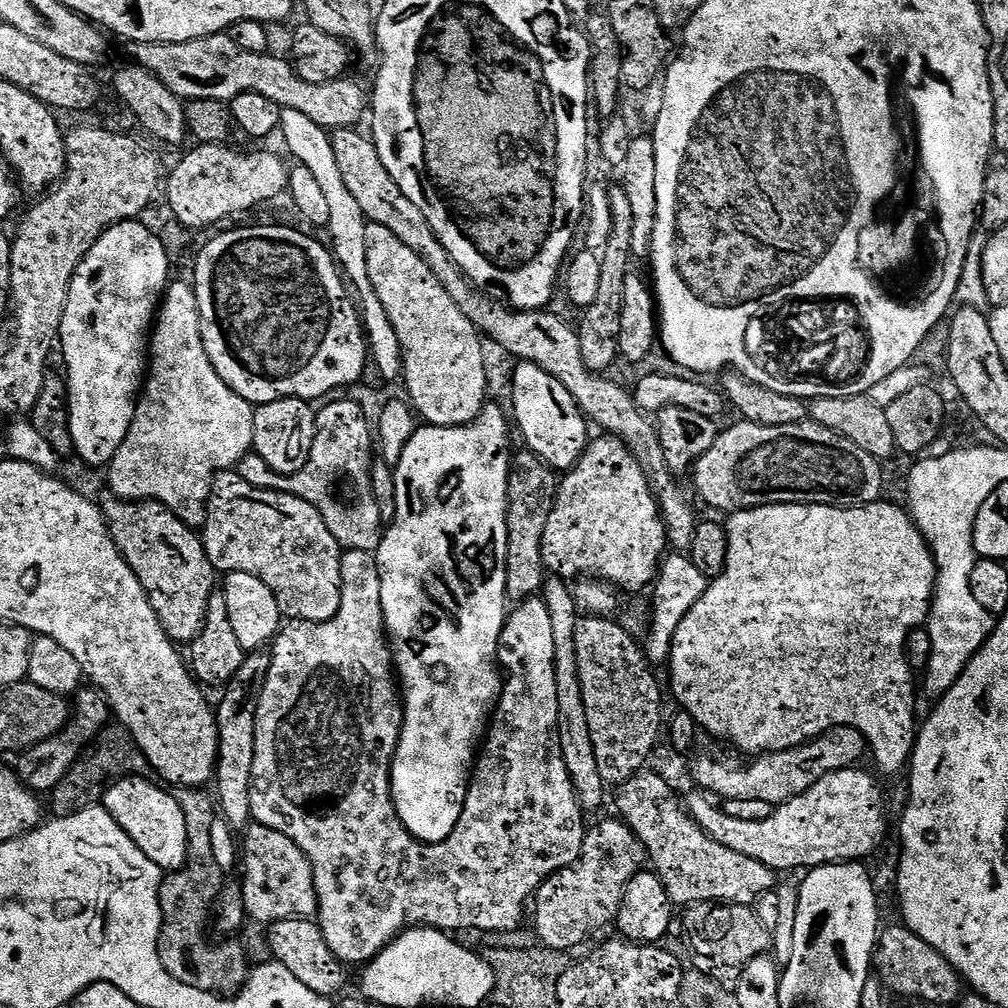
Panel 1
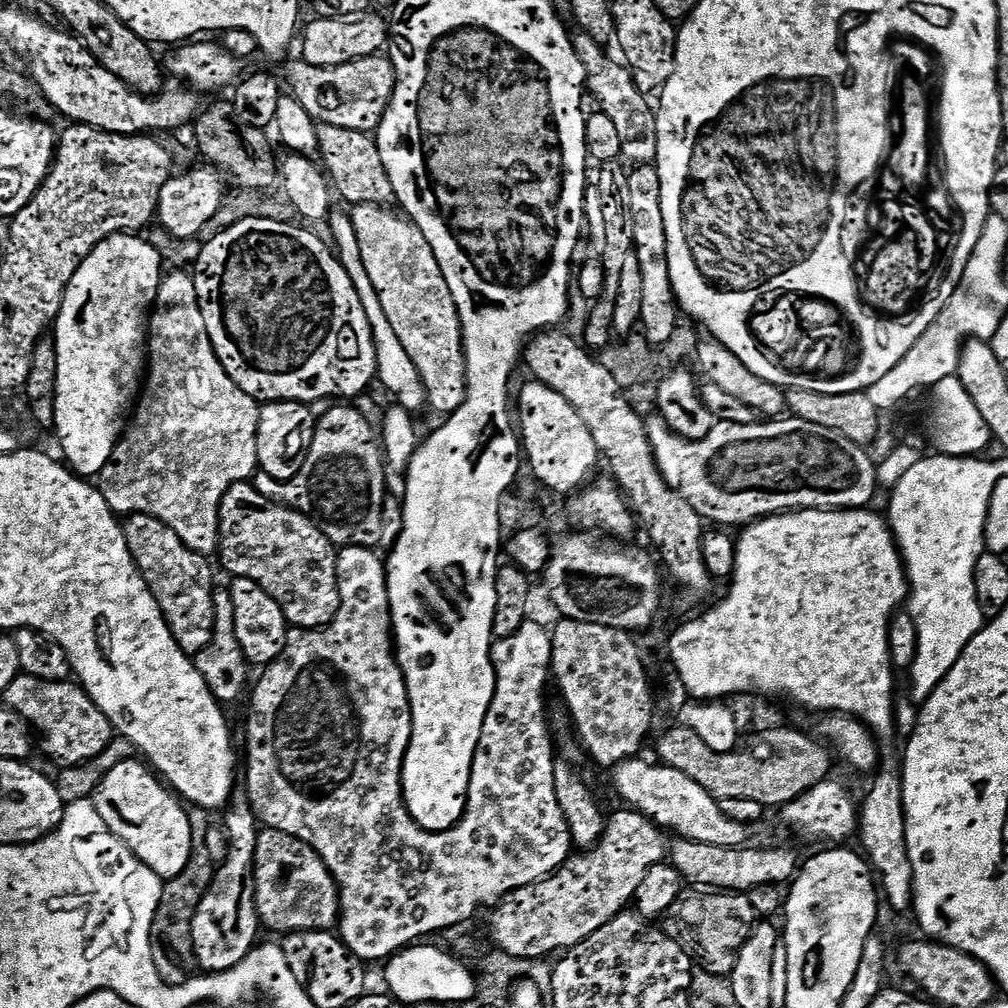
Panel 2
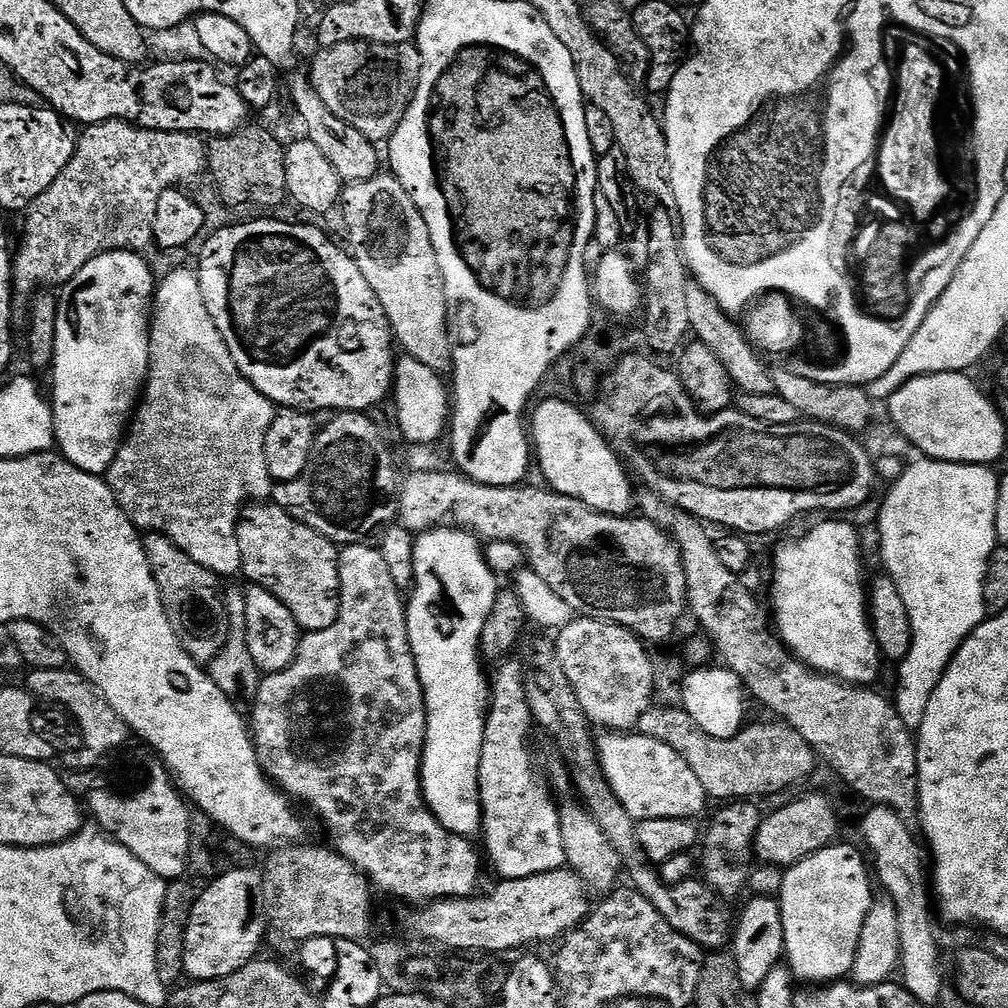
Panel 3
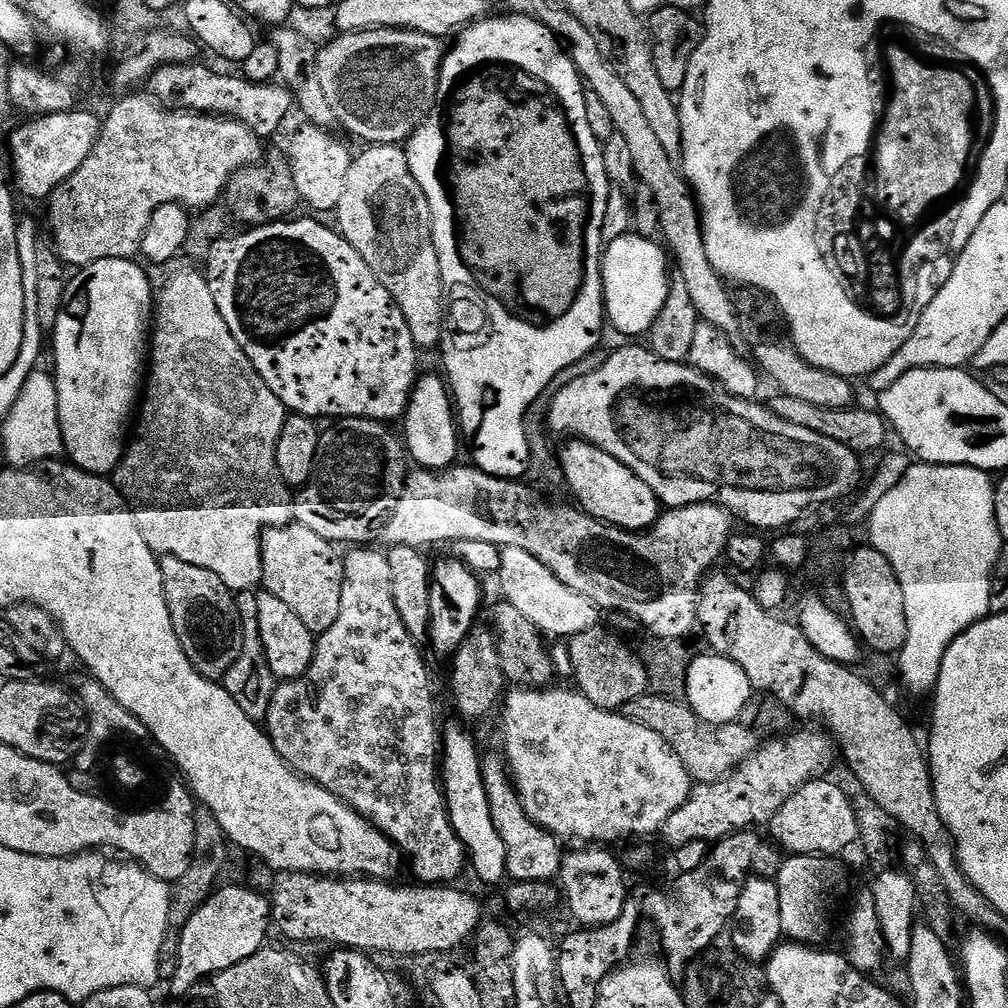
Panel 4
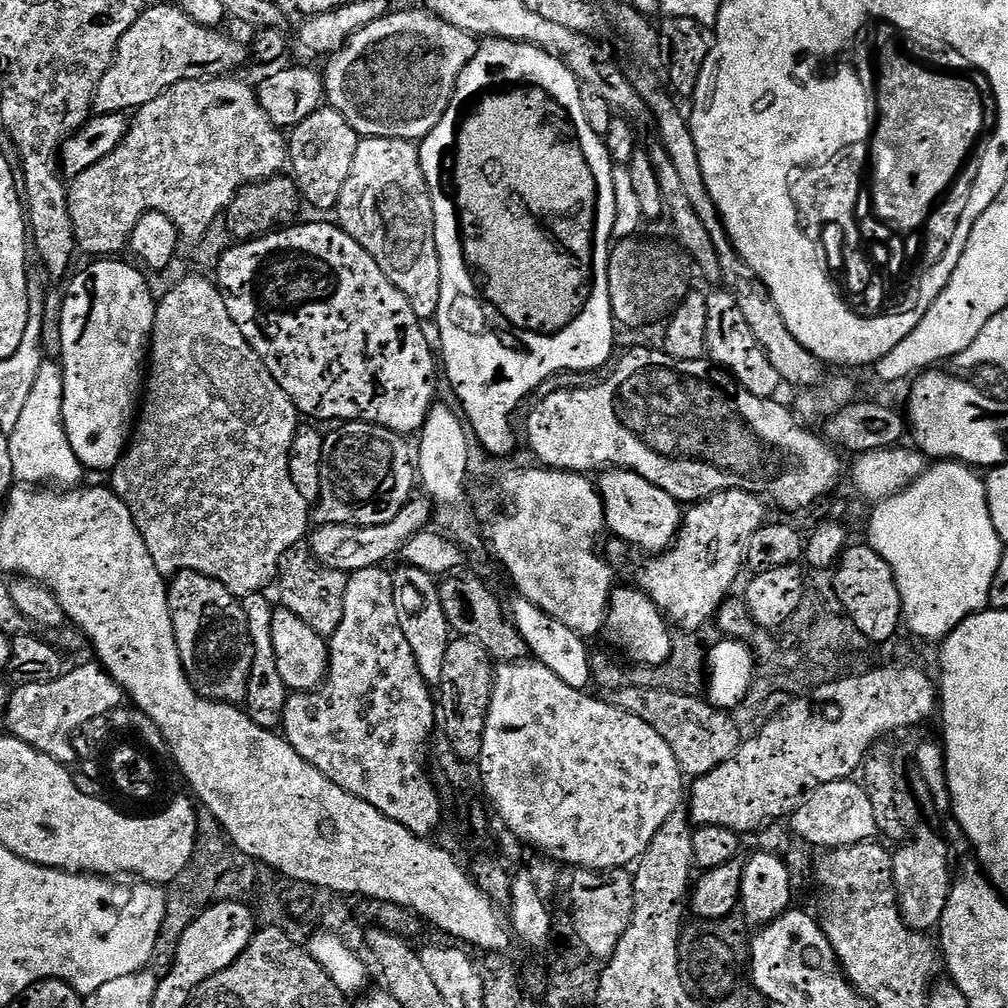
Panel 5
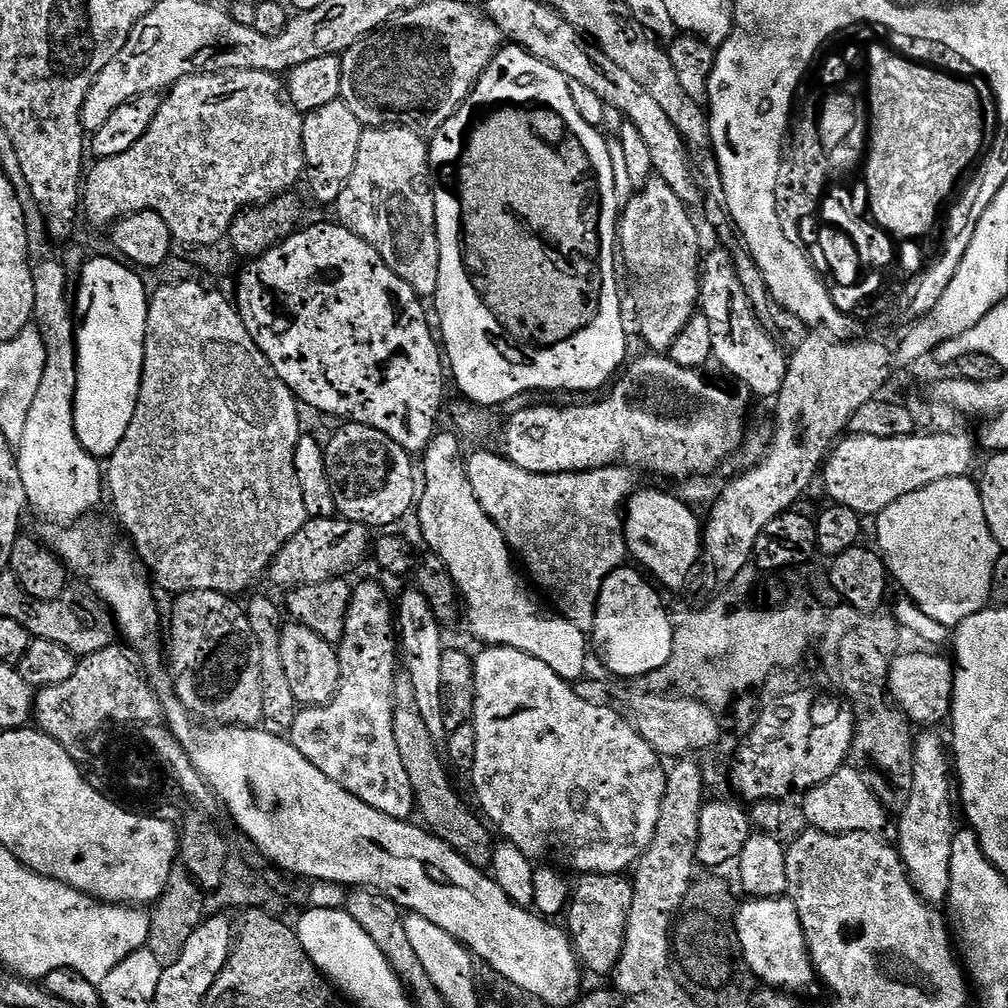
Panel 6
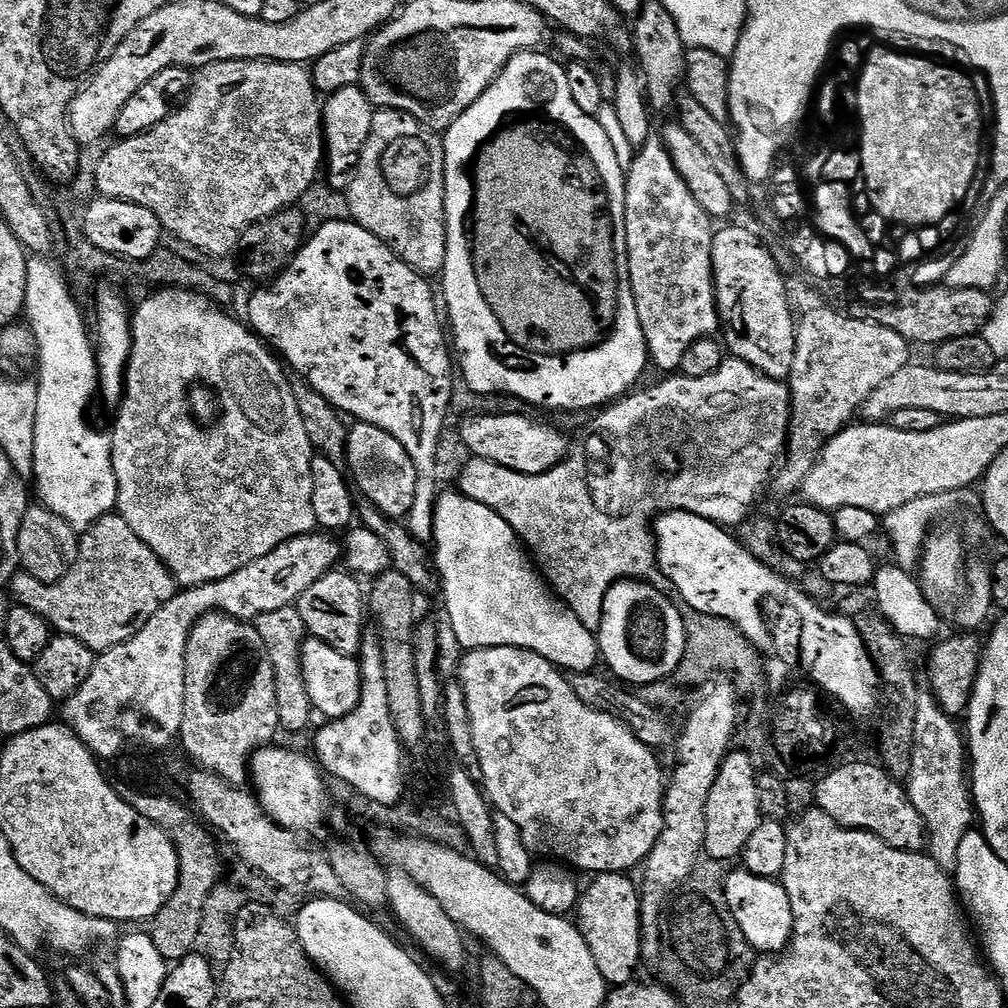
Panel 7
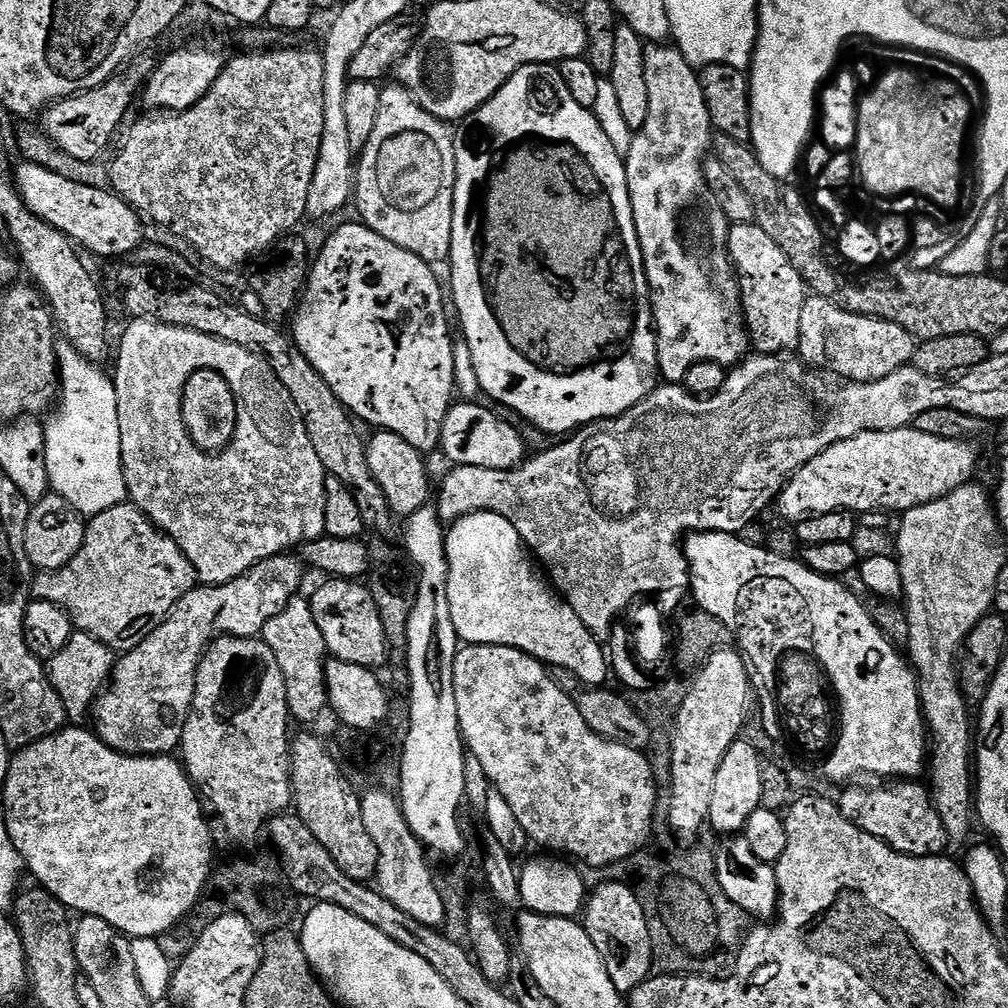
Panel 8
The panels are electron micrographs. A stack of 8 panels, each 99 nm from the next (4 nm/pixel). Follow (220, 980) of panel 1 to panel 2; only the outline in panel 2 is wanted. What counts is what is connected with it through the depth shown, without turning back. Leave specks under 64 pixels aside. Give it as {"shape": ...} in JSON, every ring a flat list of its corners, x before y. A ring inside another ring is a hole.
{"shape":[[195,806,187,809,190,822,190,834,192,835,192,853,188,868,182,870,182,874,175,876,173,880,165,883,162,890,162,898,158,902,158,910,154,918,154,926,150,930,150,942,154,954,154,970,158,970,160,977,168,984,185,984,193,979,198,965,194,954,194,942,192,941,192,919,206,894,206,890,216,877,218,864,211,860,206,848,206,834,210,825,209,809]]}

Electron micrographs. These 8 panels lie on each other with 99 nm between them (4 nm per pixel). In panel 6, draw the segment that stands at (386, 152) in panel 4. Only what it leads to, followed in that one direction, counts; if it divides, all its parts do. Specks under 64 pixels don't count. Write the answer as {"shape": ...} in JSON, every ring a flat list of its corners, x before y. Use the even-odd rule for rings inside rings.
{"shape":[[369,128,362,134,362,142,358,142,358,162,354,166,354,174,350,174,350,182,342,190,342,194,336,200,334,211,337,212,339,223,343,224,358,238,362,238,402,278,421,298,435,297,438,290,438,274,440,273,440,247,438,246,438,234,436,233,436,194,434,191,434,176,428,166,428,146,429,141,421,133,410,130,409,128]]}

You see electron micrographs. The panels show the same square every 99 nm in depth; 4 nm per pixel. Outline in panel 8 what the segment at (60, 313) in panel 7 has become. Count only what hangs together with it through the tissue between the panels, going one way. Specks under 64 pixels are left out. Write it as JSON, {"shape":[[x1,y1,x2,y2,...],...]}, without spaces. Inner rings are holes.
{"shape":[[64,342,58,348,58,380,62,387,58,392,58,408,60,404,60,413,53,418,48,424,48,429,43,429,42,439,44,441,44,457,46,458,46,468,48,470,48,483,51,491,57,496,65,496,70,503,76,507,77,512,85,518,91,518,102,514,106,510,110,510,114,506,125,503,129,499,128,487,126,486,126,478,124,477,124,463,122,462,122,434,118,426,118,394,116,393,116,385,113,377,102,372,93,361,88,360,81,354,77,348,73,348,71,344]]}

